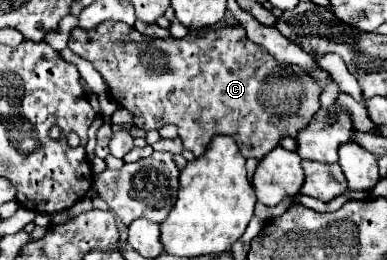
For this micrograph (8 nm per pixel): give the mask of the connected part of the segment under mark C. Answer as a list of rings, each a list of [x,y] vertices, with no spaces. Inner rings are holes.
[[[109,20],[91,30],[79,26],[73,28],[69,48],[77,56],[89,60],[101,72],[113,100],[133,112],[135,124],[139,128],[159,130],[165,124],[175,124],[179,128],[183,146],[195,156],[203,156],[215,136],[227,134],[237,142],[243,158],[263,158],[279,144],[283,136],[295,138],[295,134],[307,126],[307,122],[319,110],[321,88],[301,68],[279,64],[265,48],[245,38],[245,30],[237,24],[205,34],[195,34],[195,38],[187,36],[181,40],[159,40],[147,38],[123,22]],[[149,56],[161,56],[163,64],[149,64]],[[291,88],[297,94],[293,100],[299,100],[299,108],[283,108],[285,102],[291,102]]]

